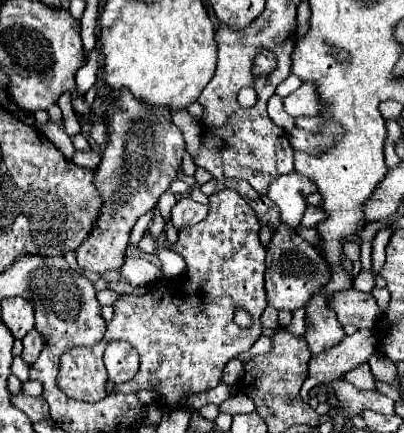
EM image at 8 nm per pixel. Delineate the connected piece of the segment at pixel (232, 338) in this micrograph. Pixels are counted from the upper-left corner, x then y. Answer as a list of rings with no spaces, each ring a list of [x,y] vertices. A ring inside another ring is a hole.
[[[225,189],[225,191],[215,193],[215,195],[211,197],[211,203],[209,203],[207,219],[203,219],[203,221],[197,223],[197,225],[191,225],[191,227],[181,229],[181,231],[179,231],[179,241],[177,241],[175,245],[167,245],[169,249],[177,251],[177,253],[187,261],[185,275],[183,275],[181,279],[163,279],[163,281],[157,281],[157,283],[151,285],[151,291],[149,291],[147,295],[143,295],[143,297],[123,295],[123,297],[115,303],[115,317],[107,323],[105,337],[102,338],[99,345],[103,345],[104,353],[105,347],[111,339],[127,339],[127,341],[137,349],[137,353],[139,353],[139,357],[141,357],[141,369],[139,369],[139,373],[137,373],[129,383],[115,385],[117,393],[137,393],[139,389],[155,389],[155,391],[159,393],[159,403],[161,403],[161,407],[163,407],[165,411],[171,411],[171,409],[181,407],[181,395],[183,395],[183,393],[203,393],[203,391],[207,391],[207,389],[211,389],[211,387],[217,387],[217,385],[221,383],[221,373],[223,373],[227,361],[233,359],[233,357],[237,357],[239,353],[251,349],[251,345],[253,345],[253,343],[259,339],[259,335],[261,335],[261,321],[259,321],[259,317],[261,317],[261,313],[263,313],[265,307],[267,307],[267,303],[265,303],[265,279],[263,279],[263,275],[265,275],[265,247],[263,247],[261,241],[259,241],[259,229],[261,229],[261,227],[259,227],[259,221],[257,221],[257,217],[255,217],[255,213],[251,211],[249,203],[245,203],[245,199],[243,199],[237,191]],[[237,309],[245,309],[245,311],[251,315],[251,319],[253,319],[251,327],[239,327],[239,325],[235,325],[233,313],[235,313]]]

